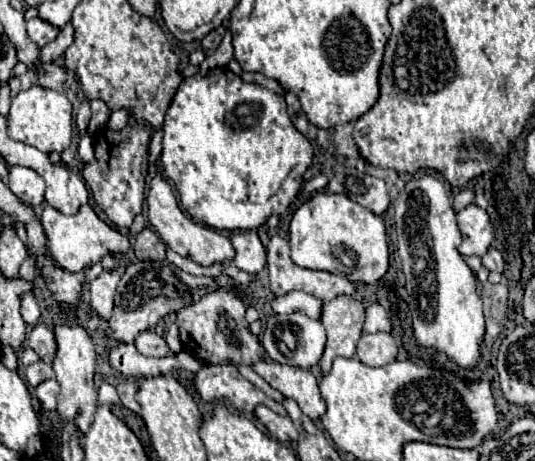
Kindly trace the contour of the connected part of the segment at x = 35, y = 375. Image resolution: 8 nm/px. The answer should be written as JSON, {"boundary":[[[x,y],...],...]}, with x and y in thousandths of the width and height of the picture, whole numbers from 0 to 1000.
{"boundary":[[[73,781],[73,785],[58,790],[58,794],[50,794],[47,816],[50,816],[50,829],[54,829],[58,837],[73,837],[80,824],[103,820],[103,807],[99,807],[95,790],[84,790],[80,781]]]}

